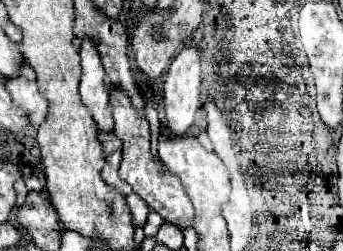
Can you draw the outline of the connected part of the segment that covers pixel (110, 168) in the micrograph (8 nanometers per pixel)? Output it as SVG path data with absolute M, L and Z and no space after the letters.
M112 152L110 156L106 156L106 164L102 168L102 178L104 178L104 182L108 182L114 188L118 188L124 196L128 196L128 194L132 194L130 184L124 184L120 178L116 178L116 172L118 172L118 166L120 166L120 158L122 158L120 152Z

